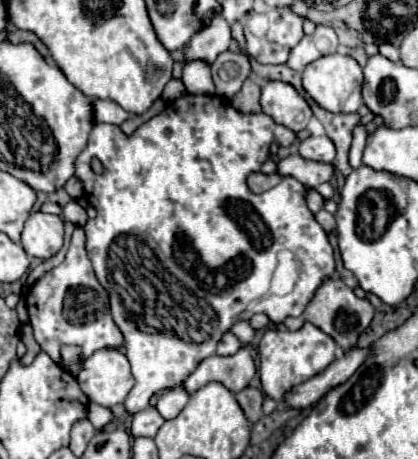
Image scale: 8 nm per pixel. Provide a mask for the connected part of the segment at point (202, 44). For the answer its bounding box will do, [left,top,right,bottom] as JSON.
[184,16,232,66]

